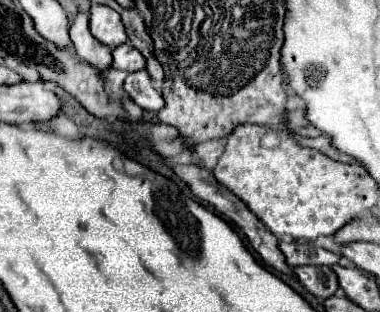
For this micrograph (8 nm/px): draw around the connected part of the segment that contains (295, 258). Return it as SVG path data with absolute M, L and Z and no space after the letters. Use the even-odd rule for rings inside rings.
M280 241L280 251L286 257L286 263L290 267L298 265L334 265L338 263L340 255L326 251L322 247L316 247L308 241Z

